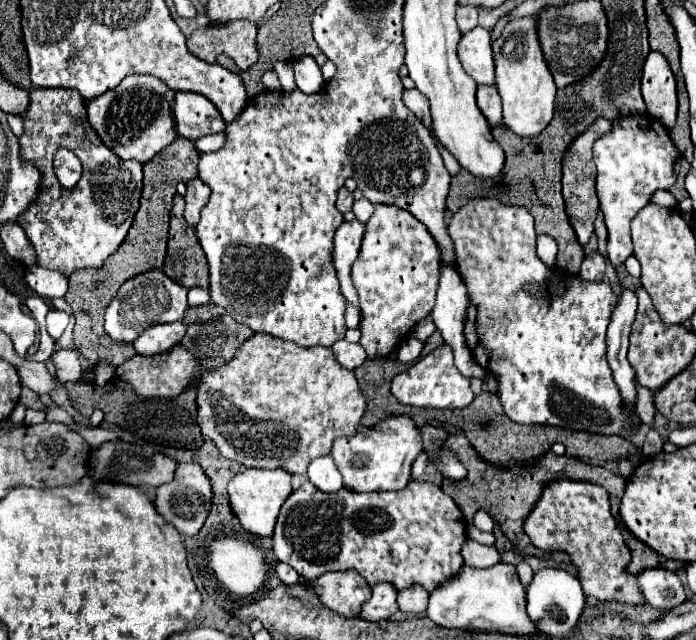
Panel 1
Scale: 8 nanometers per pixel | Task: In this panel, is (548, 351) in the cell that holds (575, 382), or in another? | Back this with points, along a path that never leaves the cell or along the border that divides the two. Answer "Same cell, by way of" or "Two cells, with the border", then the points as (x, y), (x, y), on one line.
Same cell, by way of (564, 374)

